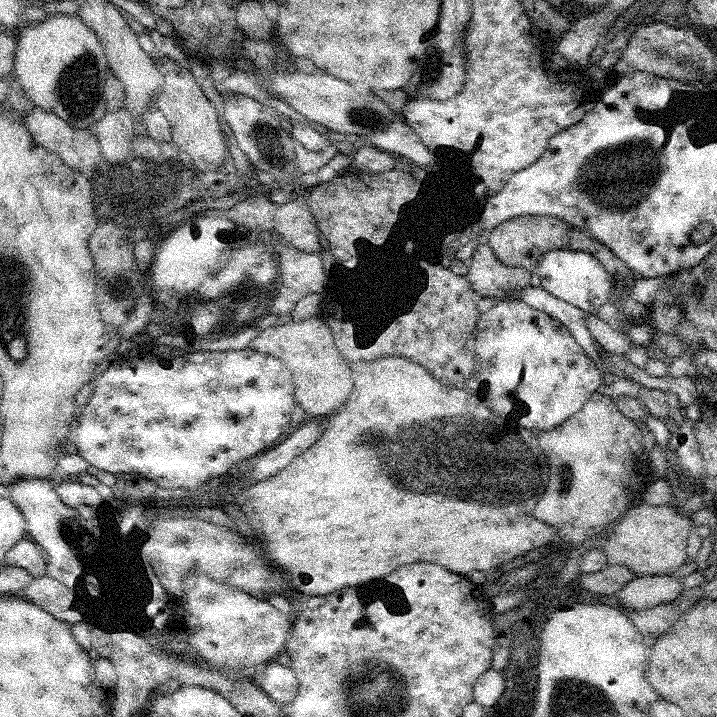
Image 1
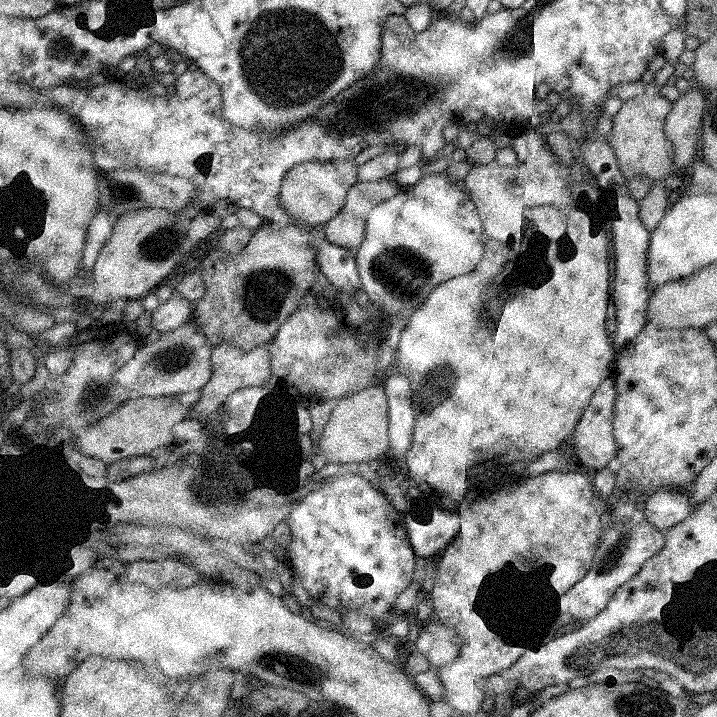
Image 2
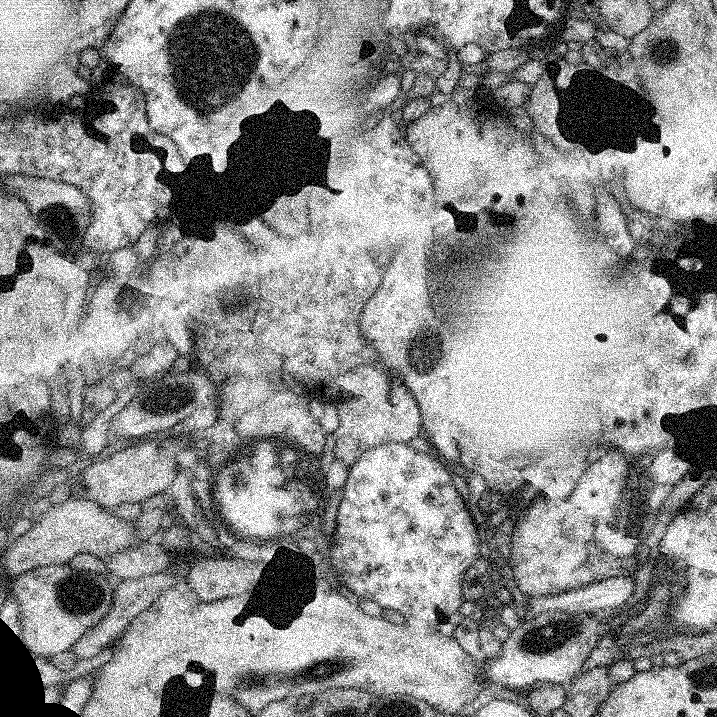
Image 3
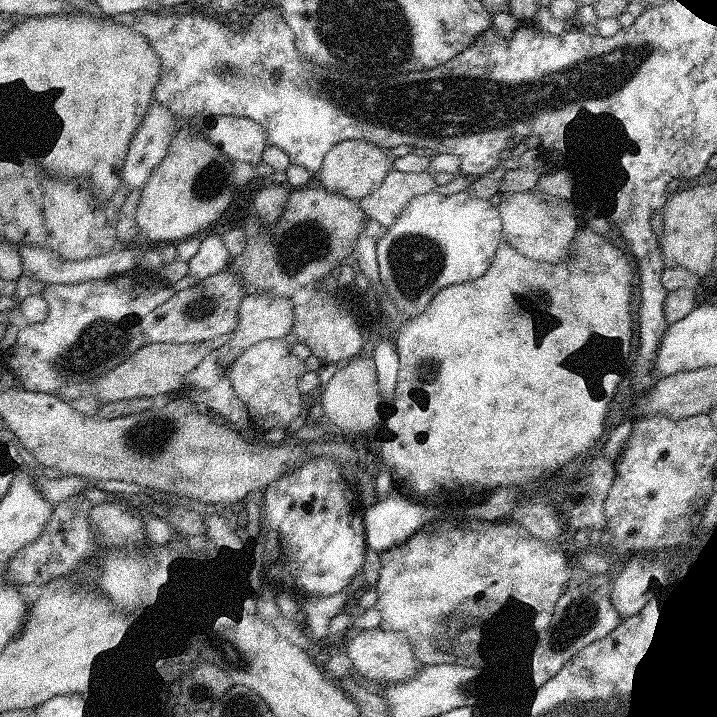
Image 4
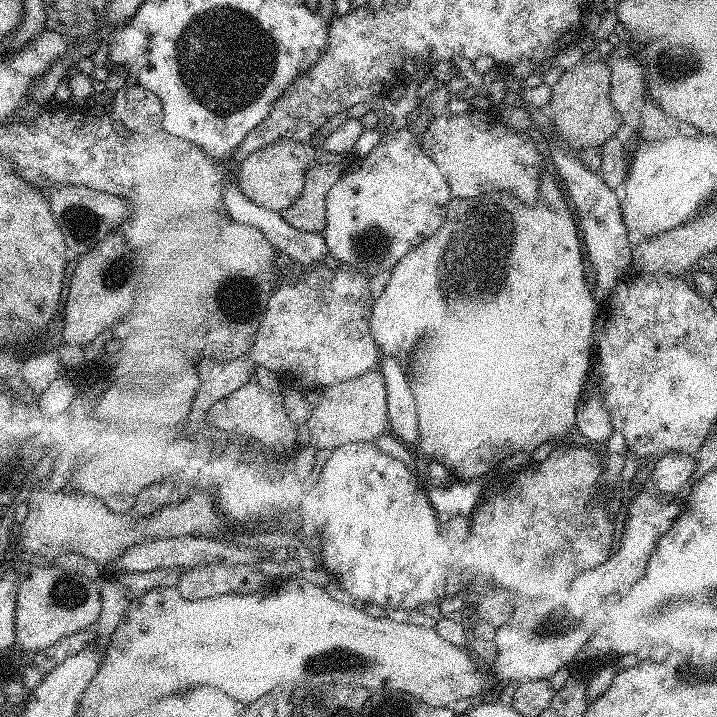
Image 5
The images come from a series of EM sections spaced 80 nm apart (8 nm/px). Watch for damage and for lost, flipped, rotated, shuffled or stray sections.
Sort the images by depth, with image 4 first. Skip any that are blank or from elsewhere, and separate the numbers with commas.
4, 2, 5, 3, 1

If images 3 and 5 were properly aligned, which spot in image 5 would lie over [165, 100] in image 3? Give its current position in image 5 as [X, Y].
[181, 102]

